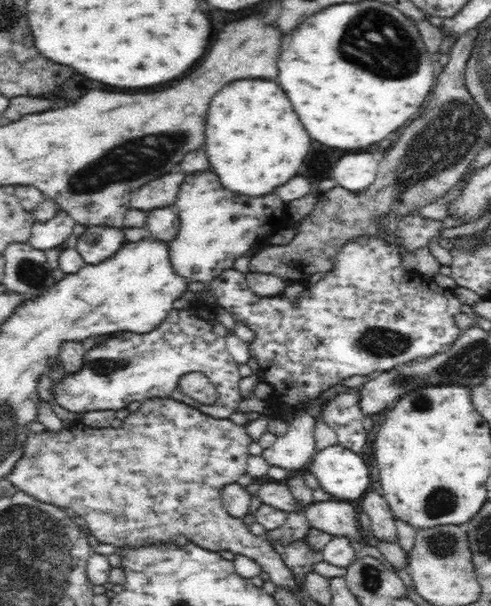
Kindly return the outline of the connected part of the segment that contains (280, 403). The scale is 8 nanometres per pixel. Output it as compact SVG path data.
M357 237L352 241L346 242L338 252L335 259L335 266L331 272L324 275L314 286L307 287L299 293L297 300L290 300L285 295L273 295L270 297L255 294L251 291L245 279L246 274L237 270L225 270L225 272L216 276L209 284L207 289L214 296L216 306L221 306L231 312L233 318L238 322L243 322L247 328L253 330L255 337L250 344L247 344L247 352L251 358L257 360L259 366L259 378L262 382L267 383L272 388L270 397L266 400L267 406L274 409L273 415L280 418L284 424L291 422L293 416L305 411L305 403L311 398L318 398L324 391L332 386L341 384L341 380L347 380L351 376L367 376L371 372L389 371L394 366L409 363L410 361L427 359L437 353L441 353L445 348L449 347L454 340L461 334L462 330L455 323L455 314L459 314L462 302L456 297L452 290L441 288L434 284L431 277L425 277L416 273L411 273L405 270L402 263L402 254L399 247L395 247L393 243L379 239L377 237Z

